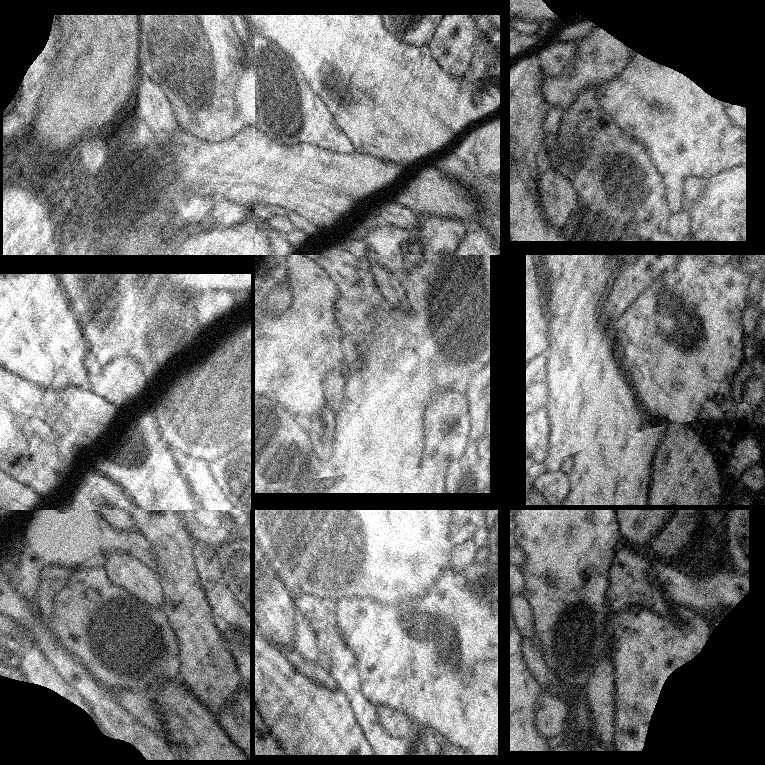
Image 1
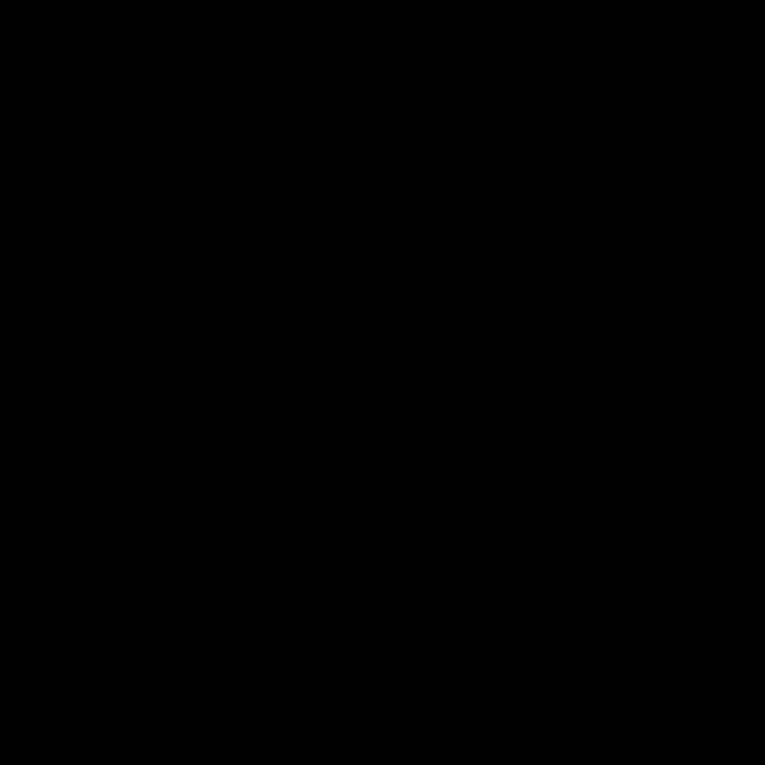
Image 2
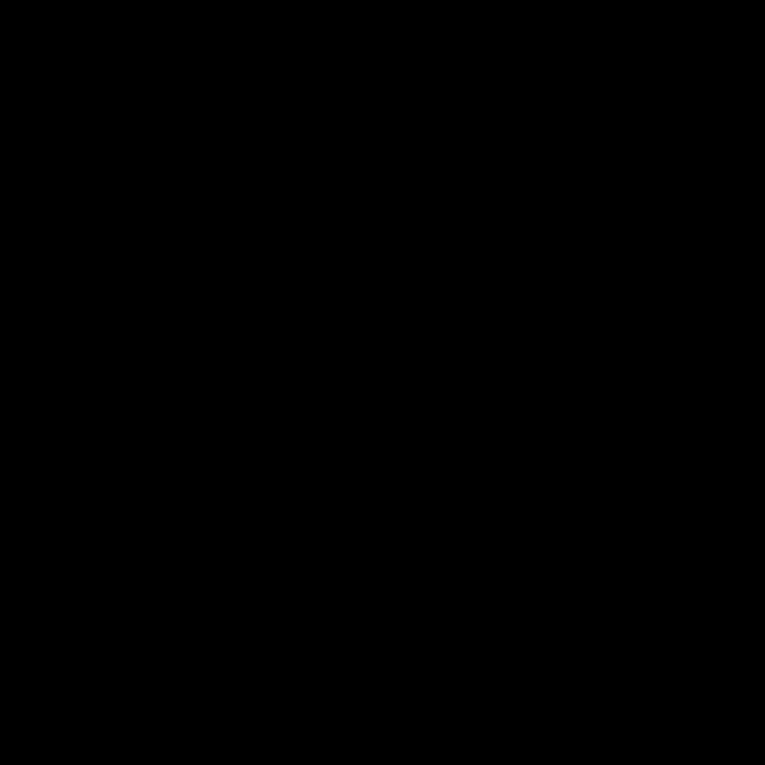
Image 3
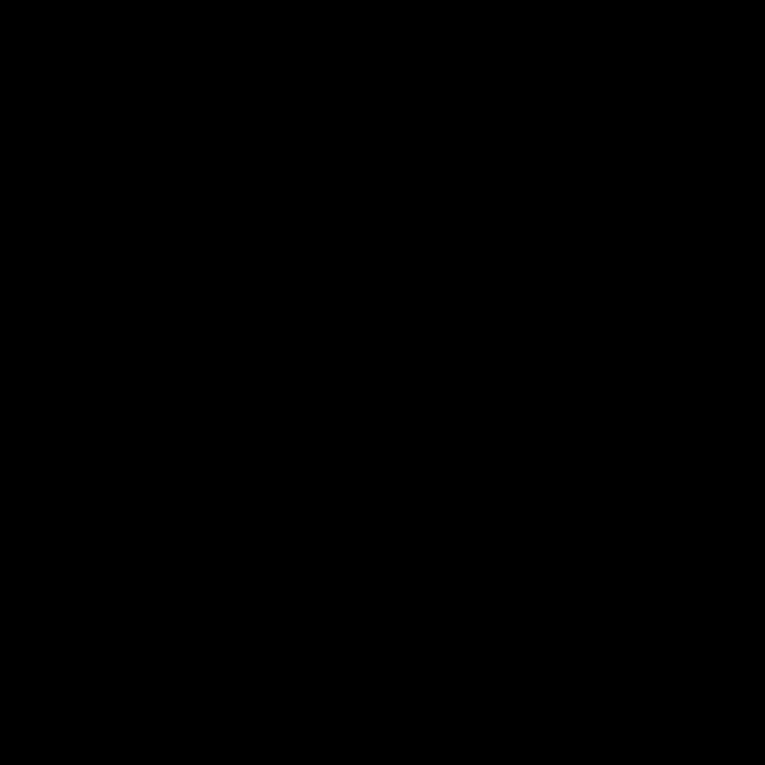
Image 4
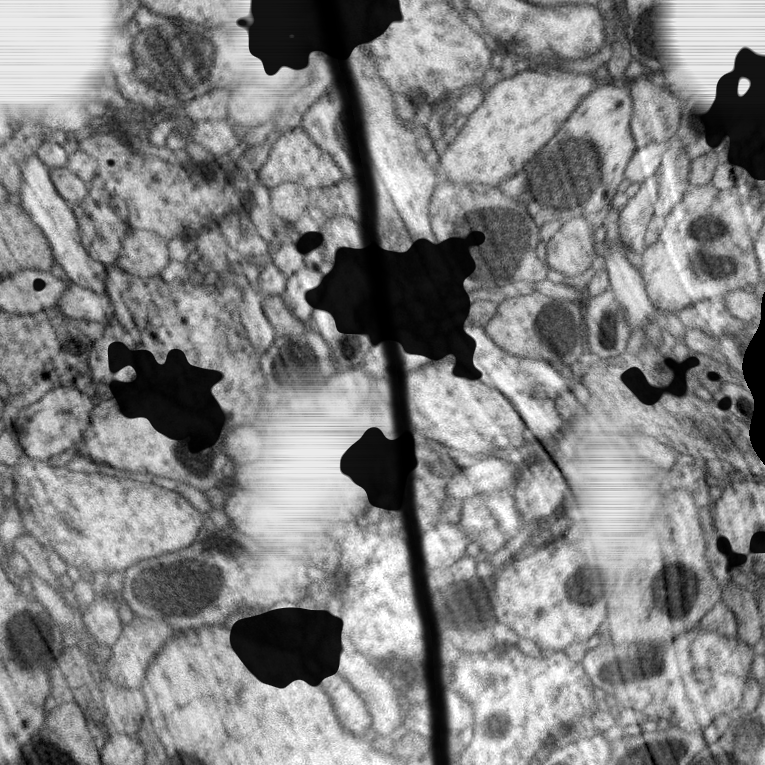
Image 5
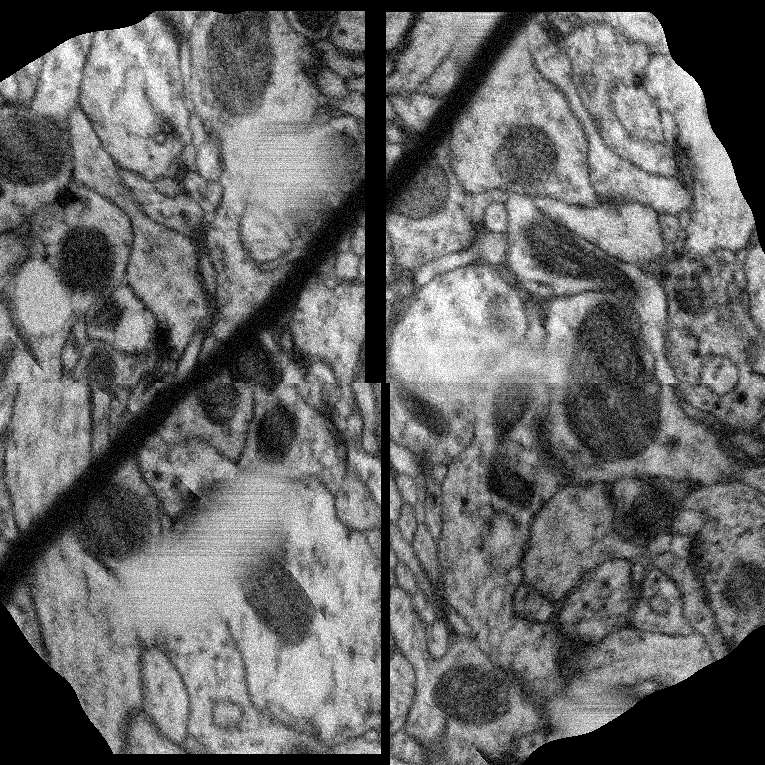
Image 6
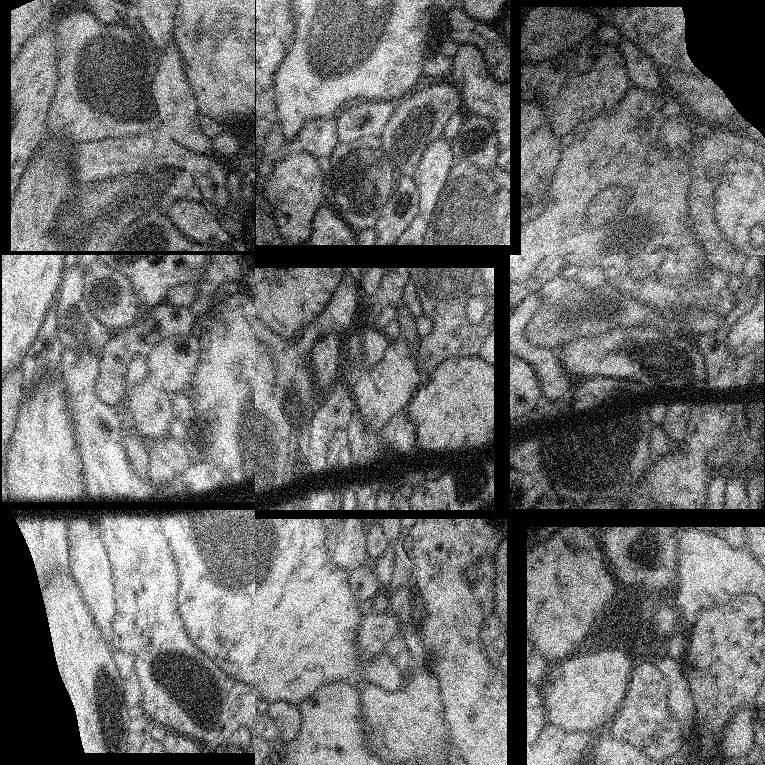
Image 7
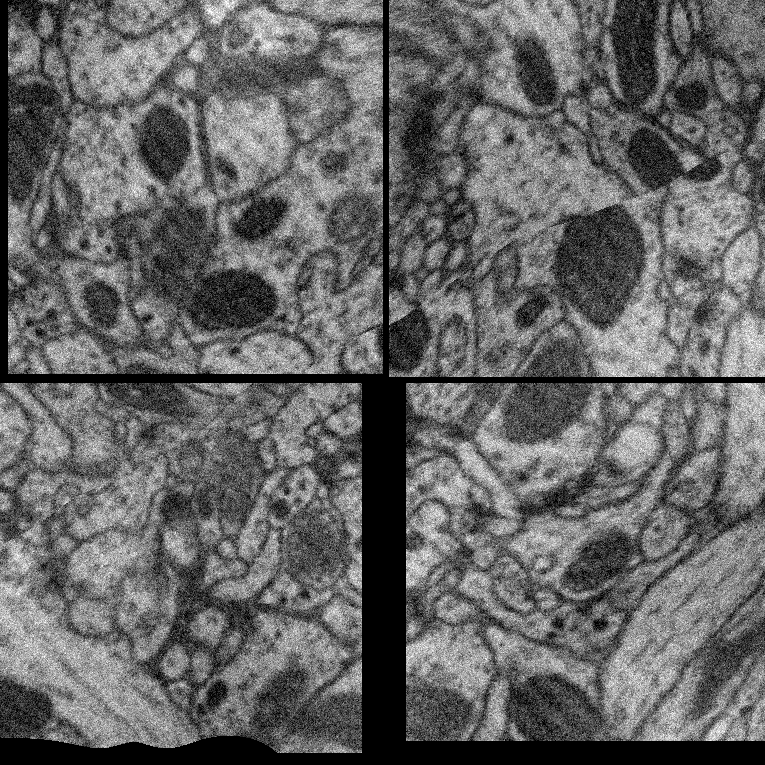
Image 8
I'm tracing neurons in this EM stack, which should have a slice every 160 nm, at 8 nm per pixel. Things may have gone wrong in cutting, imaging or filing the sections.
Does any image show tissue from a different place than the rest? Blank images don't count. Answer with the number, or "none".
5

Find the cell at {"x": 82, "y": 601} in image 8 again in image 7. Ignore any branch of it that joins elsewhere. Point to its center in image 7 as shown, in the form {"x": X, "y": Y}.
{"x": 546, "y": 31}

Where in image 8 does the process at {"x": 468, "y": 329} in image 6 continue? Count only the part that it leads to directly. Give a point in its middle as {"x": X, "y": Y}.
{"x": 272, "y": 365}

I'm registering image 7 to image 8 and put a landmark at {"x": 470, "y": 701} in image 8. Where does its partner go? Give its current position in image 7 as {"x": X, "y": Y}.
{"x": 200, "y": 51}

